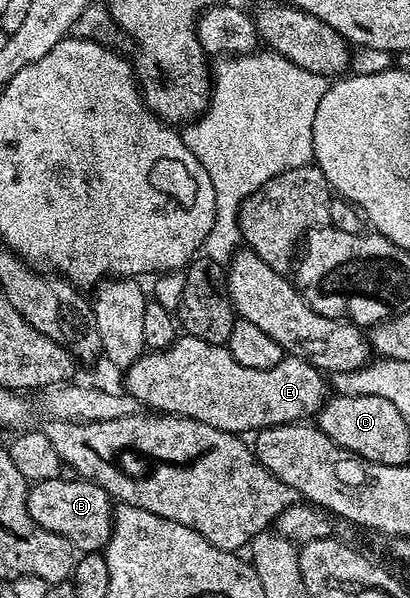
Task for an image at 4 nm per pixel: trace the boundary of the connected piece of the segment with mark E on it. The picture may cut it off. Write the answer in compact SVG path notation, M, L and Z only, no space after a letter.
M188 336L178 337L166 350L142 354L135 360L135 364L124 371L123 378L124 393L136 398L142 407L162 414L175 414L179 418L194 418L203 424L211 424L211 428L219 428L238 436L248 435L248 430L256 432L265 430L268 426L285 426L289 422L312 419L321 413L321 407L327 401L326 375L316 370L310 362L286 356L282 362L275 364L275 368L247 368L239 364L235 356L231 356L228 345L207 344L207 340Z

